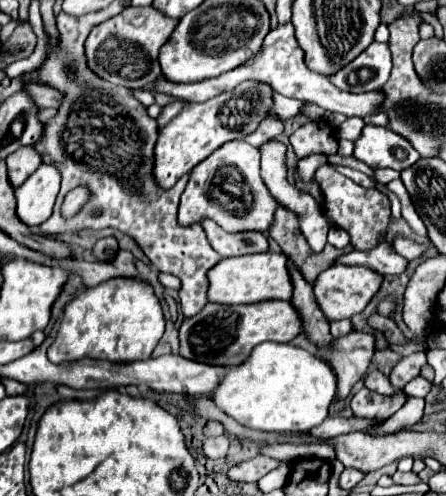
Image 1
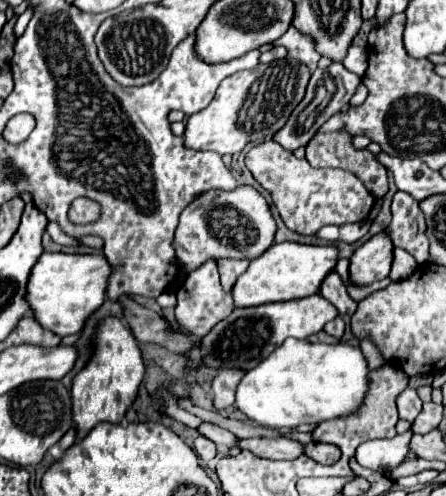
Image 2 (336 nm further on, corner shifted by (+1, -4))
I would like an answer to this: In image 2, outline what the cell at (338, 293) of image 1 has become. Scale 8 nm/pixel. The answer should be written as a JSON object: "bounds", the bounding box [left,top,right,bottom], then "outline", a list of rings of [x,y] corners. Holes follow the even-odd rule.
{"bounds":[350,232,392,286],"outline":[[[386,232],[372,236],[350,258],[350,282],[356,286],[368,286],[374,280],[384,280],[392,266],[392,240]]]}

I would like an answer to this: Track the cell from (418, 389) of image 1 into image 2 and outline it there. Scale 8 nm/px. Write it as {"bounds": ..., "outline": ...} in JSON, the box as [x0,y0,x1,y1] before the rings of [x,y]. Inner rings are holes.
{"bounds":[398,388,422,422],"outline":[[[406,388],[400,396],[398,396],[398,412],[400,412],[400,418],[408,420],[408,422],[414,422],[416,416],[420,414],[422,410],[422,400],[418,398],[416,390],[412,388]]]}

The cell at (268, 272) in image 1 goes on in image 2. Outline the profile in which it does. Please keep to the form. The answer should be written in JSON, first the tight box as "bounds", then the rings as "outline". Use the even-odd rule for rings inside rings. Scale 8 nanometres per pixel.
{"bounds":[232,242,338,306],"outline":[[[296,242],[272,244],[262,256],[254,258],[248,270],[236,280],[232,288],[234,306],[260,306],[268,302],[286,302],[316,294],[324,276],[336,266],[336,254],[338,250],[334,246],[314,246]]]}

